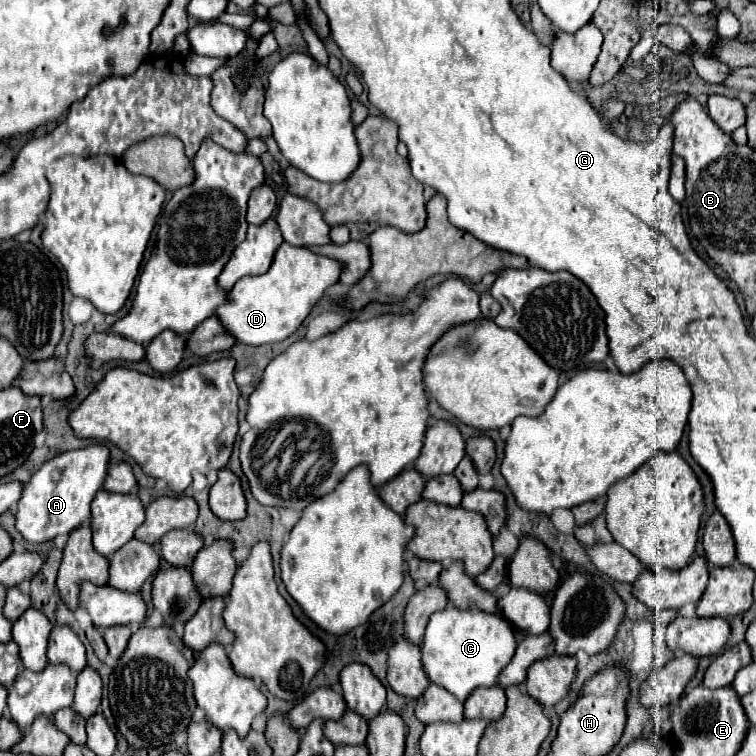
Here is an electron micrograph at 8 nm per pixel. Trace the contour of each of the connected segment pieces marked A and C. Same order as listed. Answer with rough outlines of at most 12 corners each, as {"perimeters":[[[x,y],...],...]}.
{"perimeters":[[[108,447],[46,461],[16,505],[30,543],[90,521],[108,471]],[[446,609],[426,625],[430,683],[492,687],[516,635],[502,615]]]}

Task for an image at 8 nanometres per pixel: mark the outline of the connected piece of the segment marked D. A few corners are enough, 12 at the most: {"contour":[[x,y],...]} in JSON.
{"contour":[[282,241],[216,317],[244,345],[290,337],[342,265]]}

